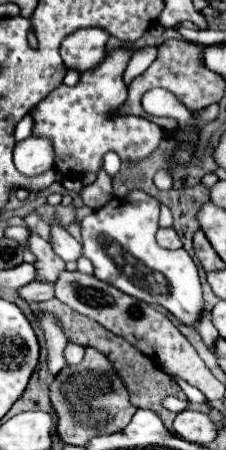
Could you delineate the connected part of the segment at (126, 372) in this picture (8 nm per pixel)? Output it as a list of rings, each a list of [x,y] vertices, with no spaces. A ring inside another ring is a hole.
[[[52,297],[52,299],[48,299],[48,301],[42,301],[42,303],[32,303],[30,309],[32,309],[32,313],[34,313],[36,317],[40,315],[38,309],[50,309],[50,313],[54,313],[54,317],[60,321],[58,325],[62,327],[62,331],[64,331],[68,343],[78,343],[78,345],[82,345],[82,347],[94,347],[94,349],[98,349],[102,355],[106,355],[108,361],[110,361],[110,363],[114,365],[114,369],[118,371],[118,375],[122,377],[122,381],[124,381],[124,385],[126,385],[126,389],[128,389],[128,393],[130,393],[130,403],[132,403],[134,407],[154,411],[154,413],[162,419],[162,423],[164,423],[166,427],[172,427],[174,413],[168,411],[166,407],[162,407],[162,399],[164,399],[166,395],[174,395],[174,397],[186,401],[186,395],[184,395],[184,391],[178,389],[176,385],[172,385],[172,389],[170,389],[170,377],[168,377],[166,373],[162,373],[162,371],[154,365],[154,361],[152,361],[150,357],[144,357],[142,353],[136,353],[136,349],[132,349],[132,345],[128,345],[124,339],[116,337],[114,333],[108,333],[104,327],[100,327],[100,325],[94,323],[92,319],[88,319],[88,317],[84,317],[84,315],[80,315],[80,313],[68,309],[68,305],[64,305],[64,303],[58,301],[56,297]]]

